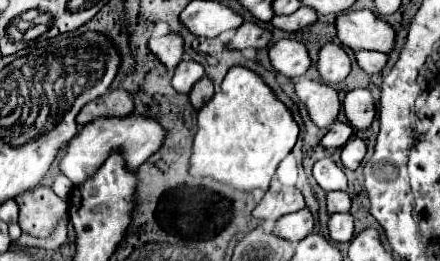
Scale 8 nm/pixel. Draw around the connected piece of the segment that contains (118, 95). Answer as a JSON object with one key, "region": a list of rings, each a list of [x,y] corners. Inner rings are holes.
{"region":[[[112,90],[106,92],[102,98],[96,98],[94,102],[88,102],[80,114],[78,114],[78,126],[84,126],[100,116],[128,116],[132,114],[132,98],[124,90]]]}

